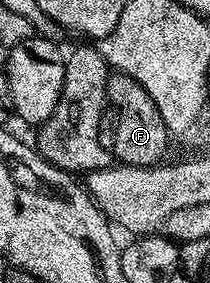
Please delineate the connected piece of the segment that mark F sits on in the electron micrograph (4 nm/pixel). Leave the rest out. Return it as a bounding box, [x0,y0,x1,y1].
[105,72,171,167]

